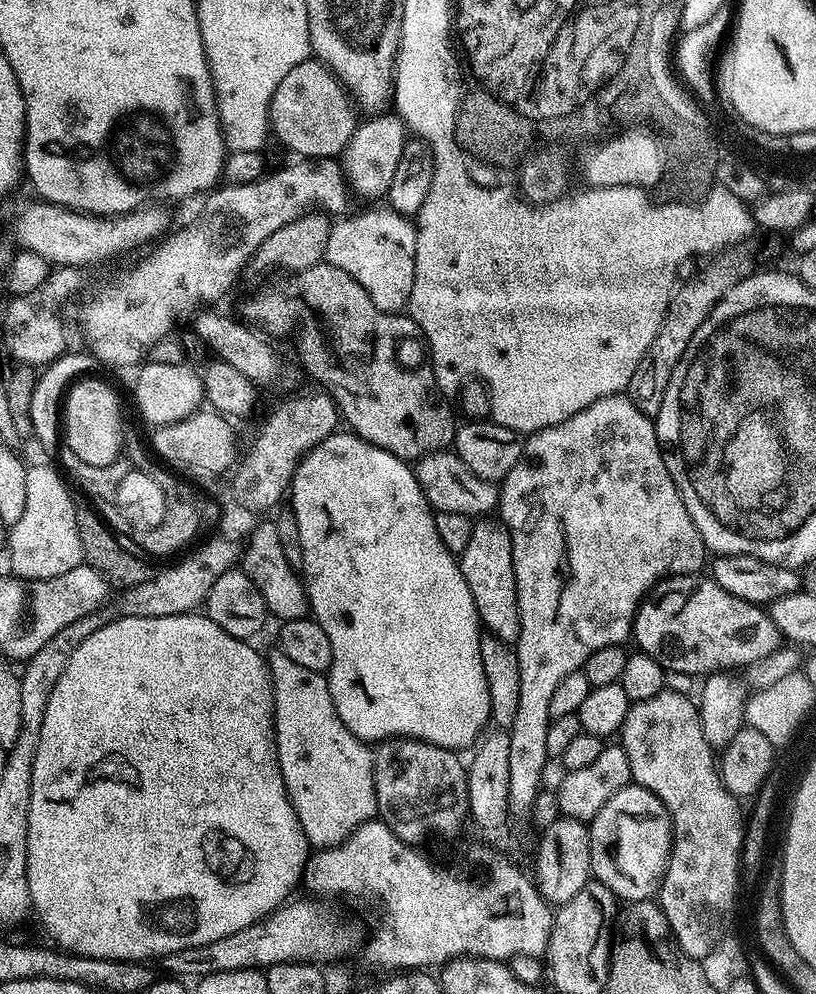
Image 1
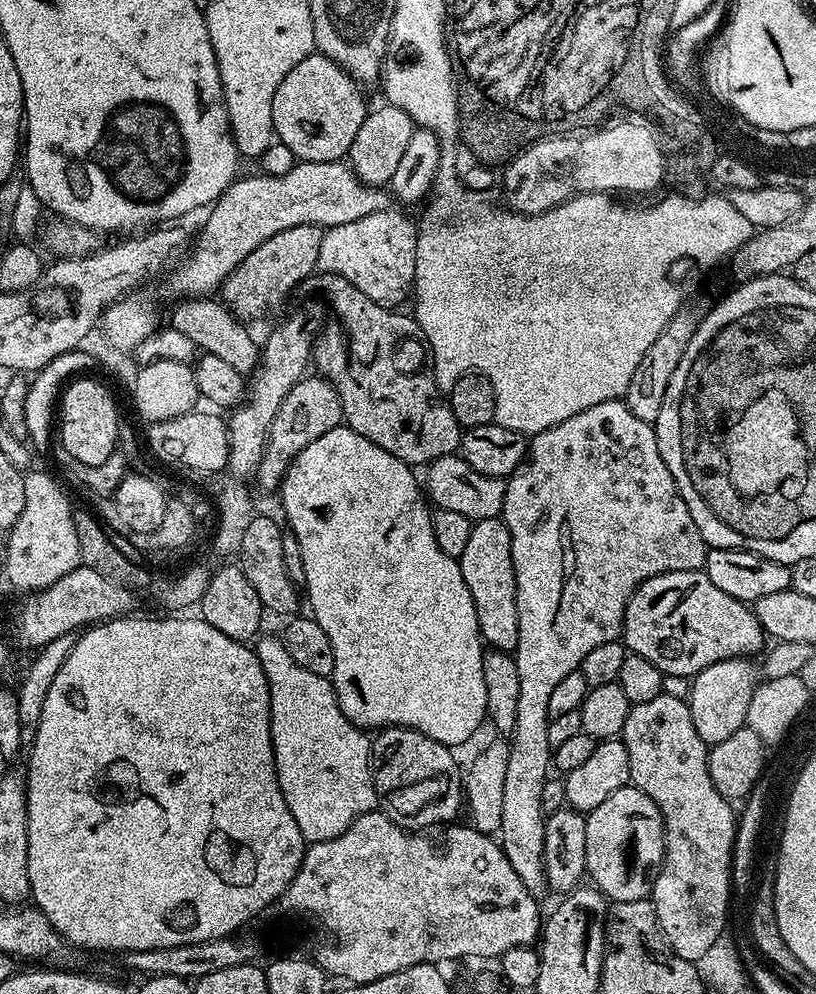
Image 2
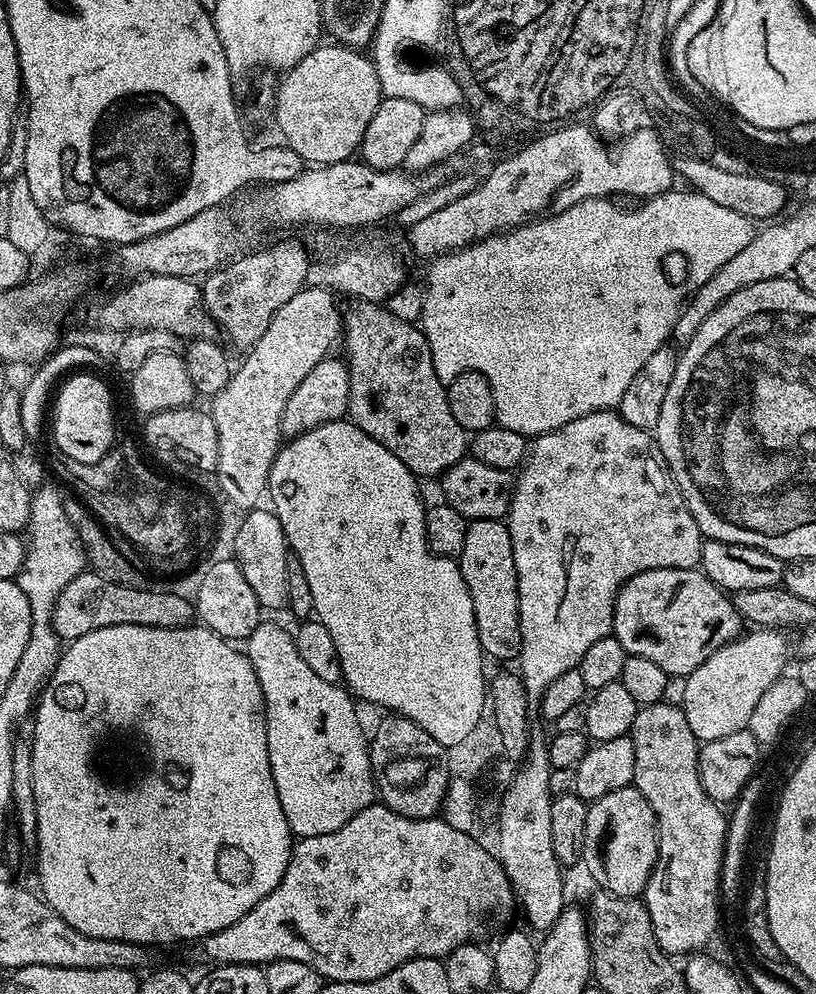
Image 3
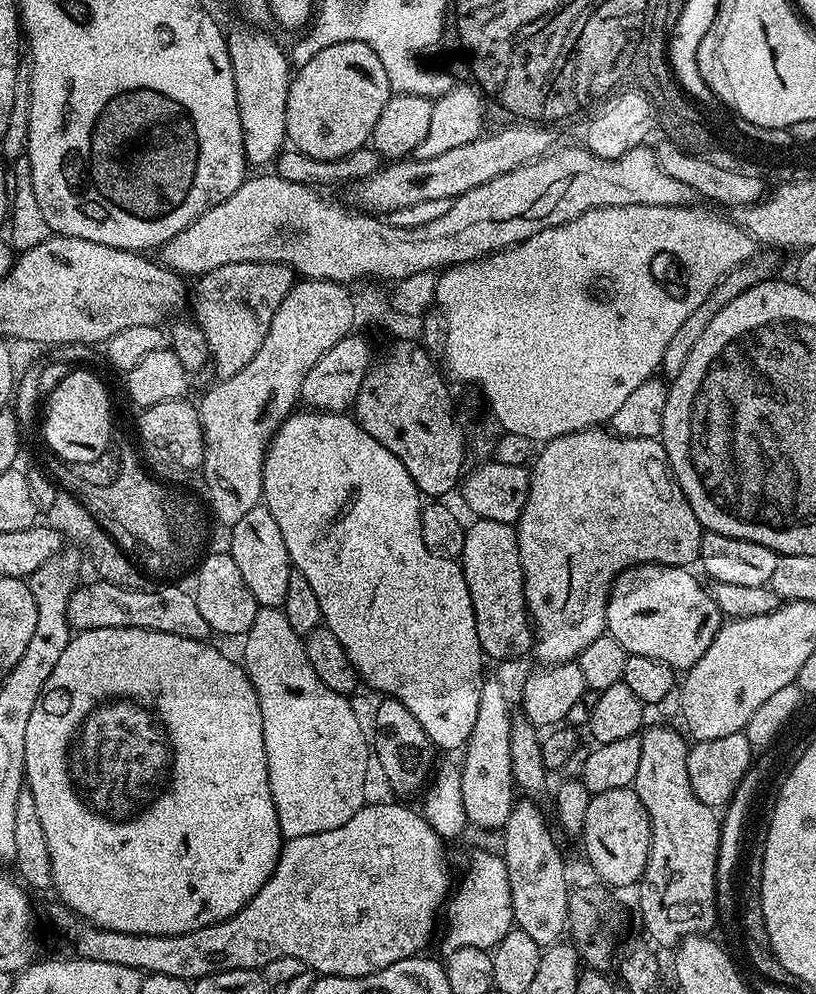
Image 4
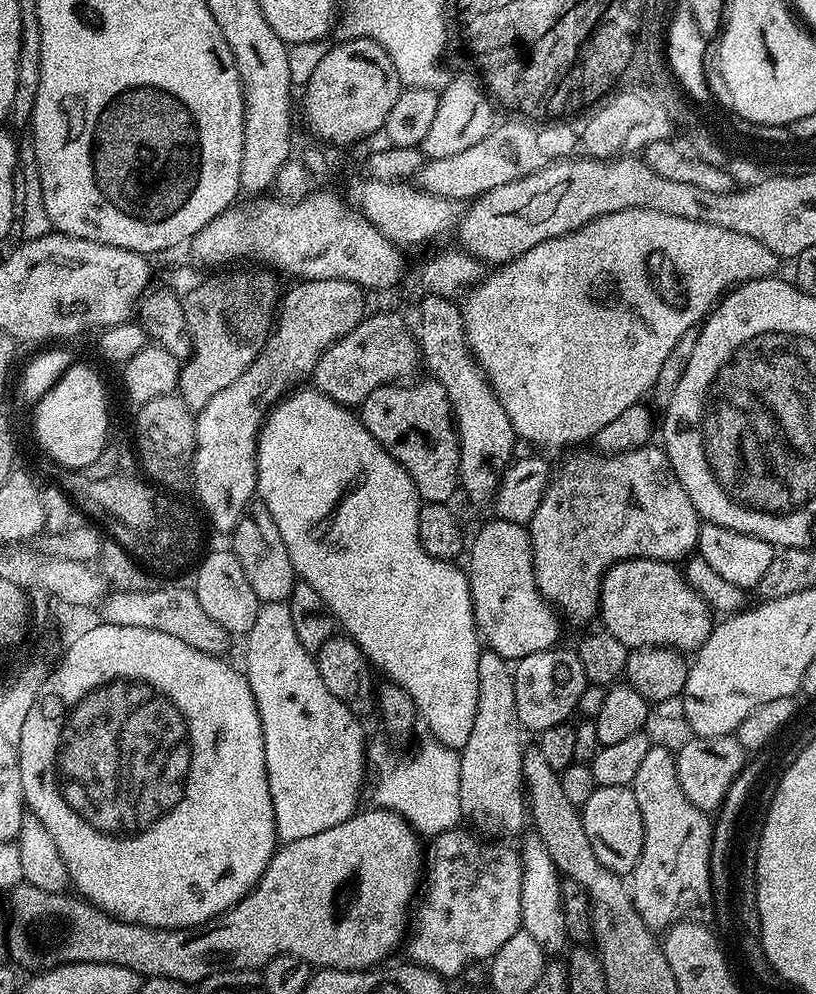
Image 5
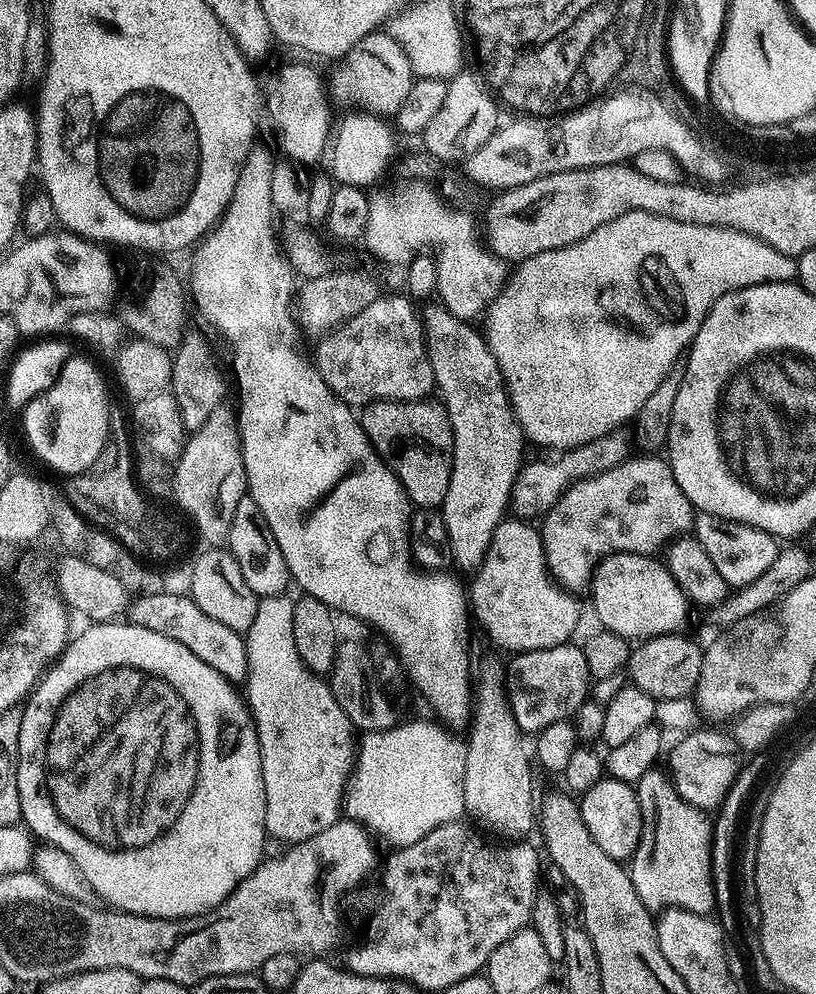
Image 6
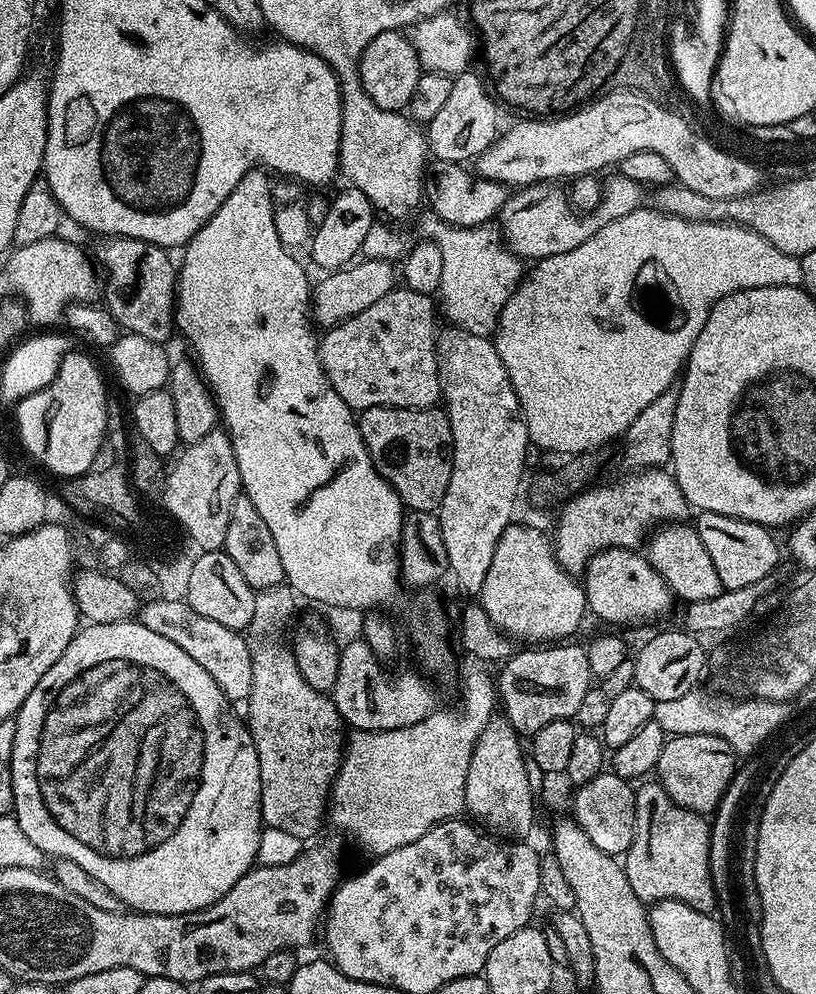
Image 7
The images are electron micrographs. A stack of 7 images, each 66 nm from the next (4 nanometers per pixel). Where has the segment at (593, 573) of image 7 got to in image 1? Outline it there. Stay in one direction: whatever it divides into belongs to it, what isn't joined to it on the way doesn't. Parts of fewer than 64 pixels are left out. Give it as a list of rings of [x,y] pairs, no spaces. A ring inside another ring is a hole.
[[[708,574],[670,576],[660,581],[640,603],[636,620],[632,623],[632,636],[636,640],[635,647],[650,654],[650,658],[654,658],[654,662],[658,662],[665,673],[681,672],[685,678],[728,674],[733,671],[731,668],[743,670],[758,662],[758,658],[774,654],[776,648],[782,644],[780,631],[774,626],[771,615],[761,605],[734,598],[734,594],[726,594],[726,590],[722,590],[722,586],[718,586],[718,582],[714,582]]]

